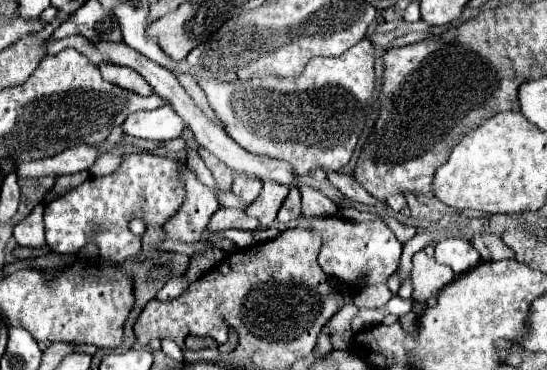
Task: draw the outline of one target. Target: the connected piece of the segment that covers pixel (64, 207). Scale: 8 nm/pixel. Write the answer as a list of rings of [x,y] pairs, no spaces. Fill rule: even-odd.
[[[153,153],[127,155],[115,173],[91,177],[45,207],[47,245],[61,255],[77,255],[79,249],[93,239],[99,245],[103,259],[123,263],[141,251],[141,237],[129,231],[131,215],[141,217],[147,225],[163,225],[179,209],[181,201],[183,183],[179,183],[179,167],[175,159]],[[97,227],[103,229],[91,237],[91,231]]]

